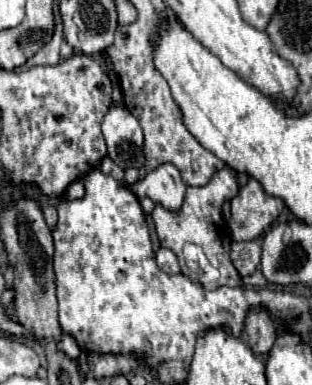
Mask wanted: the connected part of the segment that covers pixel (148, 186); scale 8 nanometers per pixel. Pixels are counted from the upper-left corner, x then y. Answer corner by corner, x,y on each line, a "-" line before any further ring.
163,163
147,173
145,179
135,183
131,189
139,199
149,197
151,201
161,203
169,211
179,211
187,187
183,185
177,167
173,167
171,163

